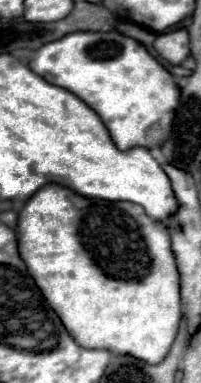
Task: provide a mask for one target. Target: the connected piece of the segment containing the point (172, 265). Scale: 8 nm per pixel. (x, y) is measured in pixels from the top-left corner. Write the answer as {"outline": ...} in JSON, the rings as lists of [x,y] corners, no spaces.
{"outline":[[[46,184],[18,214],[18,248],[46,302],[80,346],[130,354],[150,364],[166,358],[182,318],[180,278],[166,226],[148,218],[142,206],[88,200],[60,184]]]}

